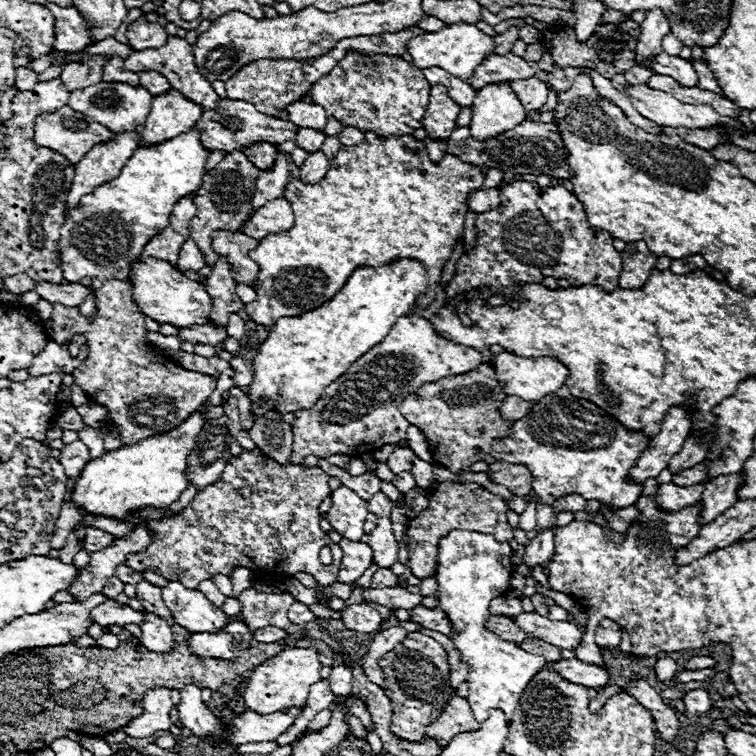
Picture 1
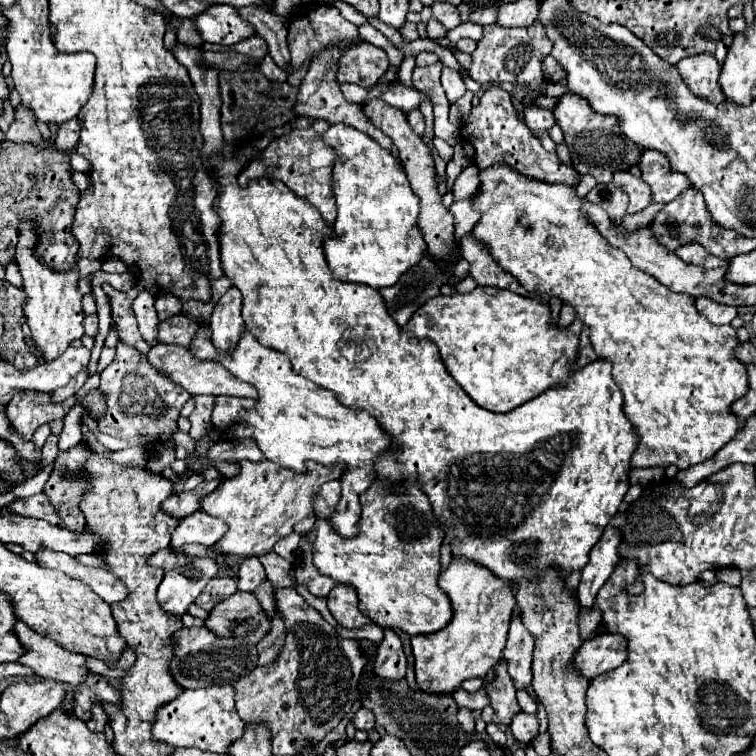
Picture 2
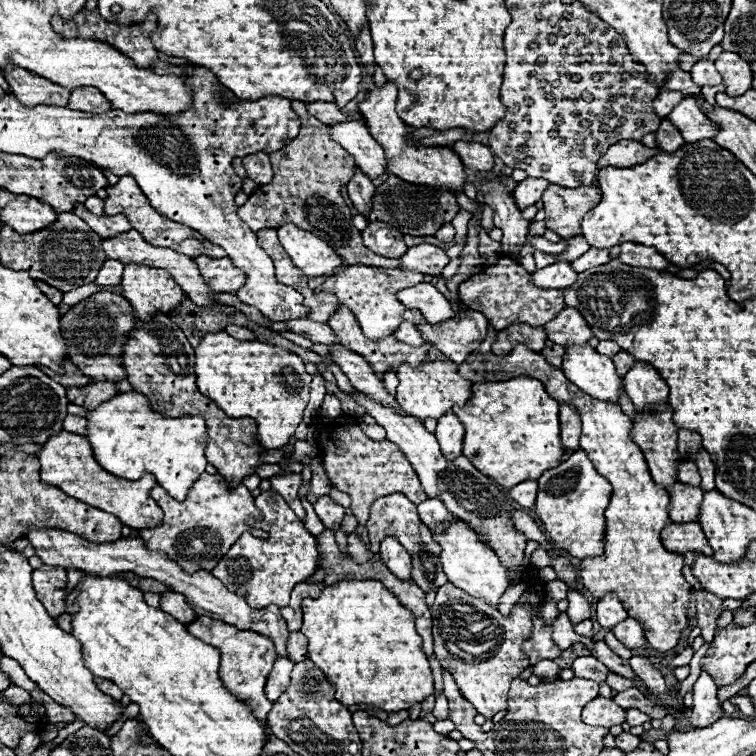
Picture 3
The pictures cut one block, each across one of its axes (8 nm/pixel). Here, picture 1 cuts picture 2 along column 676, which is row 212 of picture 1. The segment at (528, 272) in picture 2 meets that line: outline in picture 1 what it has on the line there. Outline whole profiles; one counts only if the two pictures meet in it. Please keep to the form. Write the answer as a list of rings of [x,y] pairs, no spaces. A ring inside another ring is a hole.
[[[366,134],[362,144],[340,148],[334,160],[330,162],[328,174],[320,184],[304,184],[298,178],[290,180],[286,184],[284,198],[292,202],[294,210],[294,228],[280,232],[280,234],[268,234],[260,240],[258,248],[250,252],[252,260],[260,266],[258,274],[258,300],[246,304],[246,314],[250,320],[262,326],[274,326],[278,318],[282,316],[300,316],[302,312],[316,310],[328,300],[332,300],[340,288],[350,278],[352,270],[362,266],[386,266],[390,262],[396,262],[400,258],[412,258],[420,260],[428,280],[426,292],[416,300],[414,308],[408,310],[408,314],[418,314],[426,310],[432,300],[436,298],[436,286],[442,276],[442,268],[448,262],[454,246],[462,238],[464,218],[468,212],[466,196],[472,188],[480,188],[486,178],[486,170],[468,162],[462,162],[460,158],[448,154],[440,162],[432,162],[428,158],[424,142],[414,140],[408,136],[390,136],[386,140],[380,140],[378,136]],[[288,270],[310,270],[314,276],[320,278],[308,278],[306,284],[290,284],[282,278]]]

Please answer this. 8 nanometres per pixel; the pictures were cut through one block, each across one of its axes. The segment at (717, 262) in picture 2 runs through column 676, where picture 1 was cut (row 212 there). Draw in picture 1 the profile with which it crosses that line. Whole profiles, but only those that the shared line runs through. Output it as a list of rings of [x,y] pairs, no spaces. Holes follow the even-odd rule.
[[[278,152],[278,158],[274,162],[274,168],[270,172],[260,172],[258,182],[256,182],[256,192],[252,196],[252,210],[250,216],[264,206],[270,200],[276,200],[280,196],[284,196],[286,190],[286,182],[288,182],[288,160],[282,152]]]

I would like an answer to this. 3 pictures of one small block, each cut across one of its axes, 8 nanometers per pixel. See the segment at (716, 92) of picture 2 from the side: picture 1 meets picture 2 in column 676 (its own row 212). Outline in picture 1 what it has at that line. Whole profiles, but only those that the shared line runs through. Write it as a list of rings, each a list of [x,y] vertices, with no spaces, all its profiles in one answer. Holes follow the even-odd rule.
[[[118,132],[112,144],[98,144],[92,148],[92,152],[88,152],[88,156],[74,166],[76,176],[64,202],[64,214],[76,208],[80,198],[92,192],[96,186],[114,180],[132,152],[138,148],[138,140],[138,132]]]

